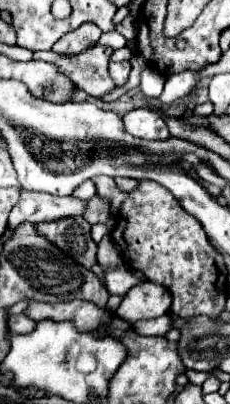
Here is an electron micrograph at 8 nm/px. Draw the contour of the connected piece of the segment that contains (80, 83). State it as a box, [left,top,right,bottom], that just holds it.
[35,45,115,97]

